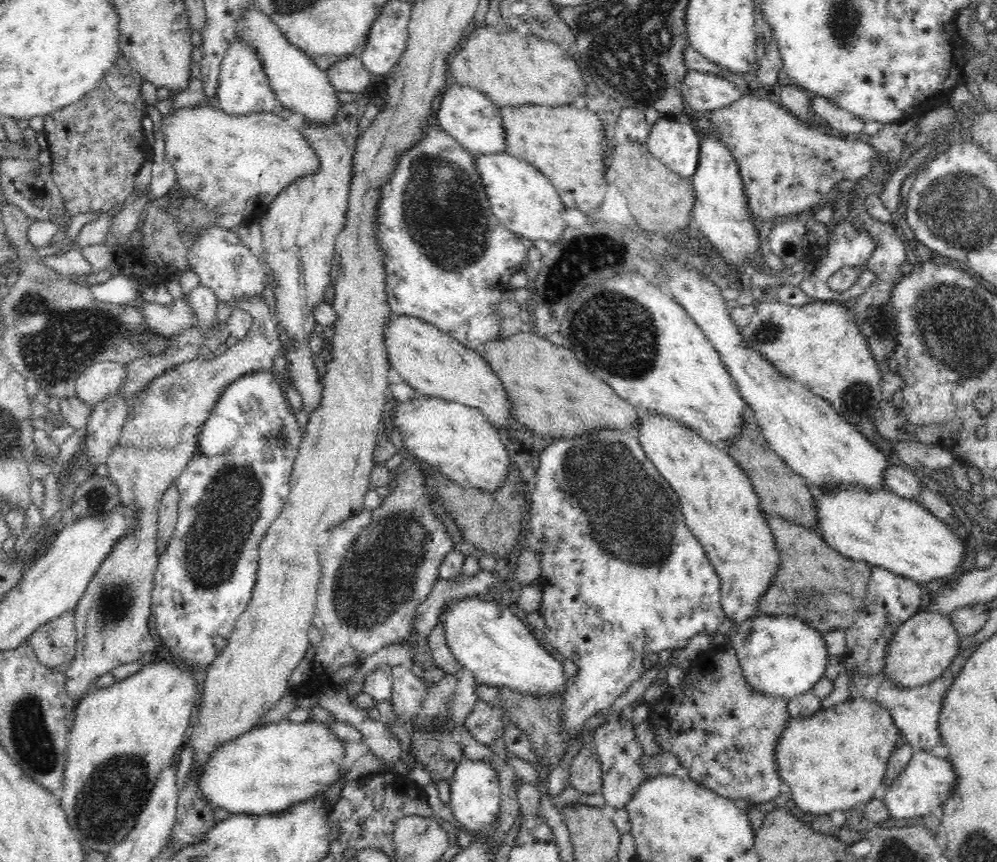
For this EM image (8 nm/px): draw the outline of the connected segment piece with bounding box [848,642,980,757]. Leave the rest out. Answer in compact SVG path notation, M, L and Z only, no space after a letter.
M980 642L967 645L963 651L953 658L948 668L939 677L922 686L910 688L896 686L883 673L875 675L858 675L858 673L852 673L849 675L850 694L848 699L865 698L866 700L877 702L893 718L894 726L897 726L901 738L904 738L904 742L910 743L916 750L925 750L928 754L946 757L948 747L941 743L939 731L939 718L943 700L950 685L954 682L958 674L961 673L965 660L974 650L978 650L978 646L980 646Z

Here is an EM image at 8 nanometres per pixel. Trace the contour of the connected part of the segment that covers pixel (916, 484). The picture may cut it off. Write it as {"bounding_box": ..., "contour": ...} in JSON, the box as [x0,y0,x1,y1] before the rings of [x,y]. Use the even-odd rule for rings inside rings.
{"bounding_box":[883,466,929,502],"contour":[[[887,466],[883,474],[883,489],[898,494],[902,498],[919,502],[919,492],[929,483],[927,479],[918,479],[906,466]]]}

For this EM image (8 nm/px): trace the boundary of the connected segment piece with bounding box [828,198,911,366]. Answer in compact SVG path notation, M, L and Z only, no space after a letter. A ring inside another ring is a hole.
M853 198L849 204L849 210L849 218L856 218L858 222L862 222L862 227L874 239L876 248L866 264L862 266L844 266L836 274L832 274L828 278L828 287L833 291L843 292L857 281L862 271L868 269L876 275L876 280L872 286L867 288L862 296L854 300L850 304L850 308L855 317L855 322L858 323L860 332L864 334L874 358L882 366L884 360L894 354L894 348L898 344L898 340L896 340L896 336L898 336L896 309L890 303L890 295L897 282L904 276L906 268L911 264L909 245L898 237L898 229L892 223L880 222L868 215L868 211L864 207L864 199L857 200L857 198Z

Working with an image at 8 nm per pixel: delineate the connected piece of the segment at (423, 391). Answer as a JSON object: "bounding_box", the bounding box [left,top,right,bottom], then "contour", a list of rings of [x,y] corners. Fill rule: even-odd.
{"bounding_box":[384,315,518,434],"contour":[[[396,315],[386,323],[384,347],[391,369],[421,395],[443,398],[478,409],[498,430],[510,428],[515,434],[518,422],[511,418],[511,402],[502,381],[477,351],[468,349],[428,322]]]}

